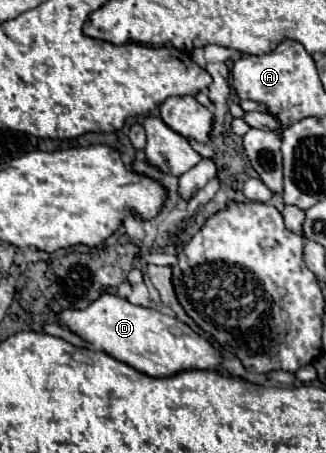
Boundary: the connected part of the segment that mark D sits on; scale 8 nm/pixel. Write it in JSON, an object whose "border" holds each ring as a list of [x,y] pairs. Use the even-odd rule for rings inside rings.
{"border":[[[102,293],[86,309],[64,309],[58,313],[58,319],[60,325],[76,333],[92,349],[100,349],[152,377],[170,377],[184,369],[218,369],[218,363],[222,361],[222,355],[206,339],[176,317],[132,305],[112,293]],[[172,327],[178,327],[180,335],[174,335]]]}

